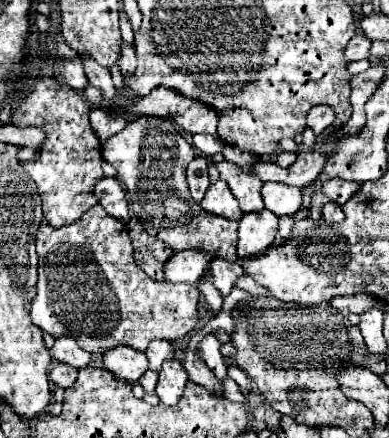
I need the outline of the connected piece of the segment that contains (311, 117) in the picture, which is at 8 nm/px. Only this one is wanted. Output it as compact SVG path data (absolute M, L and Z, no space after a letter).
M316 106L308 112L308 128L312 128L316 136L322 134L332 122L334 122L334 112L328 106Z

